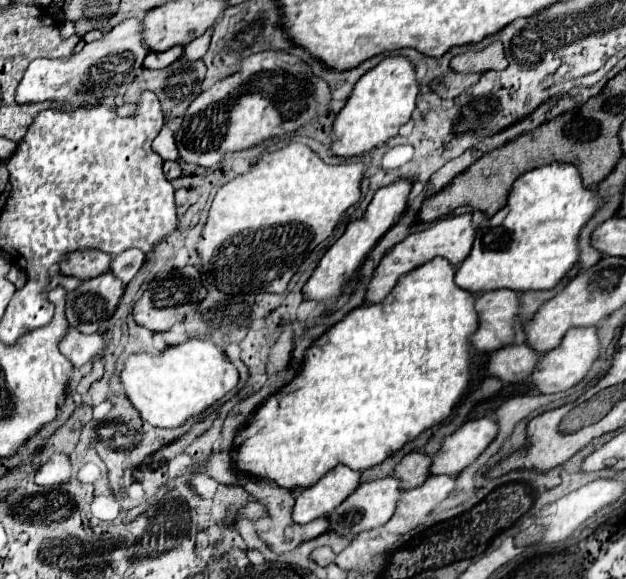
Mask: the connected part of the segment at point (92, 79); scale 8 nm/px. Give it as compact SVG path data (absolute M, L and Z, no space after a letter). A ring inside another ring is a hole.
M139 17L125 19L111 33L103 35L103 39L87 43L81 53L75 53L69 59L31 61L17 87L17 101L37 103L45 99L57 99L57 101L75 101L77 107L83 107L87 103L111 107L115 105L117 97L123 97L147 53L149 51L143 45L143 19Z

